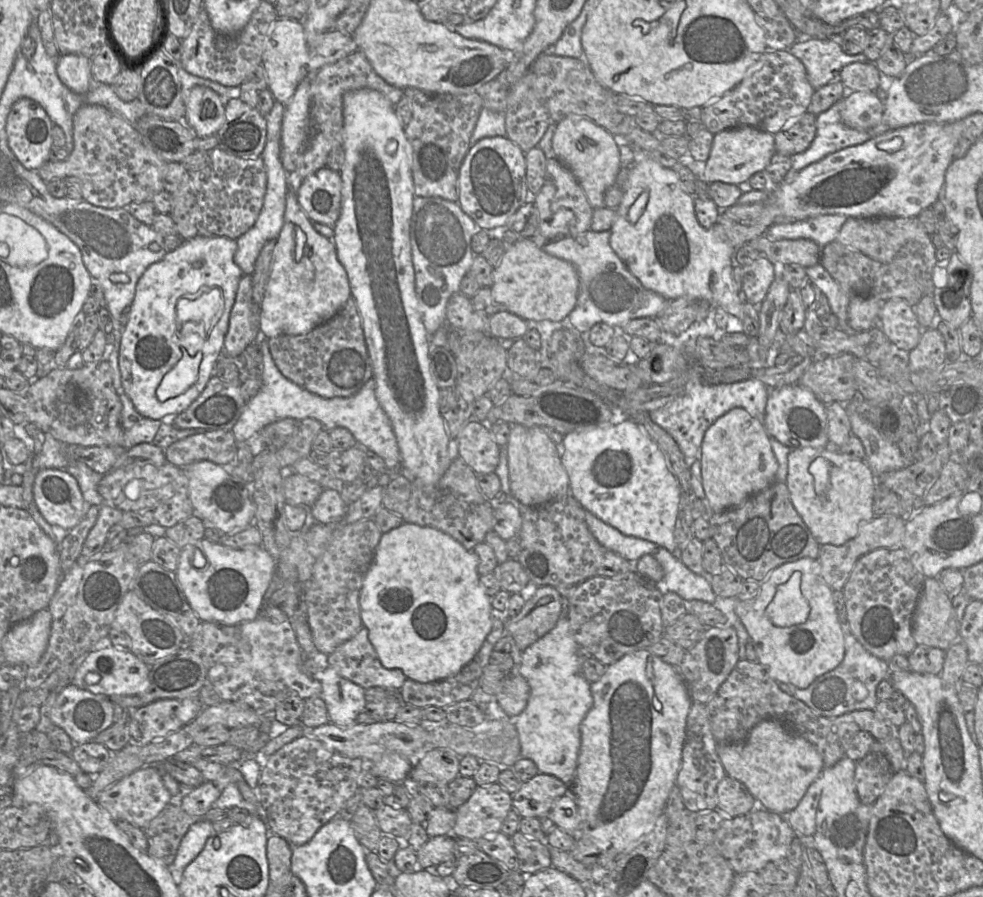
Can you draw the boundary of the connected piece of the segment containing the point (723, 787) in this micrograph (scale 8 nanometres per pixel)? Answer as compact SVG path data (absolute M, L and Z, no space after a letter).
M728 775L718 784L717 799L717 810L726 817L745 815L758 806L746 786Z

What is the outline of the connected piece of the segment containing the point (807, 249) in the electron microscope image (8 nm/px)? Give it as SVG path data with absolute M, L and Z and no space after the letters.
M763 235L748 244L767 258L775 270L784 265L798 264L807 268L820 263L821 248L811 240L771 240Z

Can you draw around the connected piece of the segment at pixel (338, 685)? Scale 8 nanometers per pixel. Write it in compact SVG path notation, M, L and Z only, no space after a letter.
M329 665L319 674L312 674L312 677L322 684L320 697L326 703L329 722L339 727L354 726L366 704L365 689L340 676Z

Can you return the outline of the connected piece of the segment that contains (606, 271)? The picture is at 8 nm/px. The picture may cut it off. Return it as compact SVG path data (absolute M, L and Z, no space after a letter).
M588 230L576 237L549 241L542 249L551 256L569 261L576 268L579 278L577 303L568 318L580 332L589 332L600 322L619 330L633 319L655 318L666 307L668 300L646 289L613 251L610 246L610 231Z

